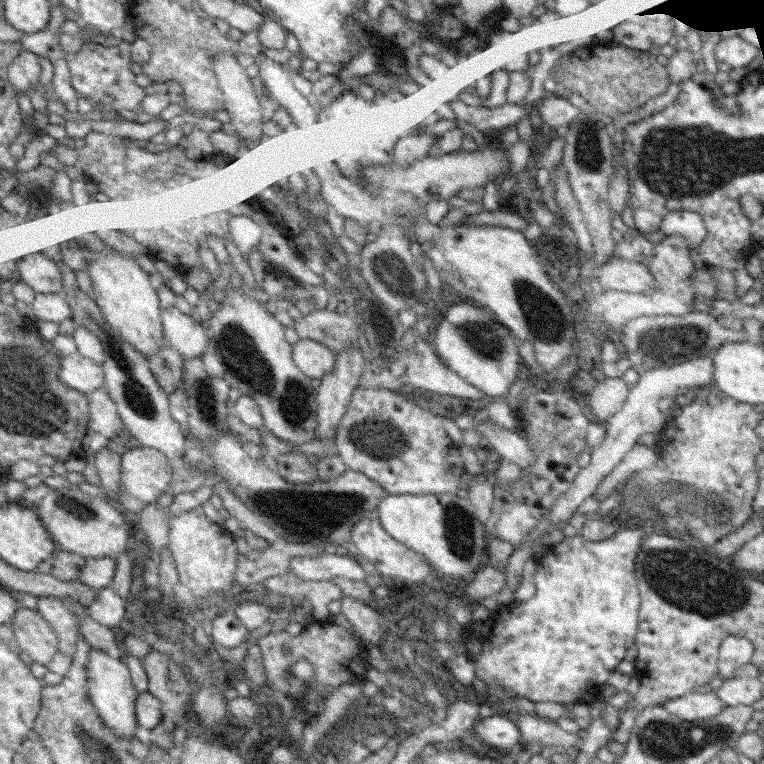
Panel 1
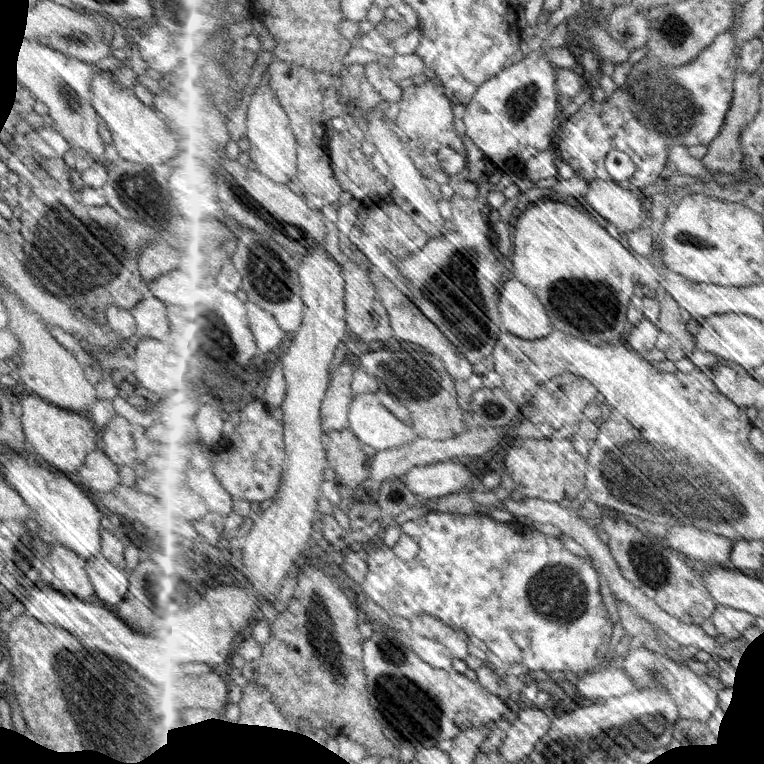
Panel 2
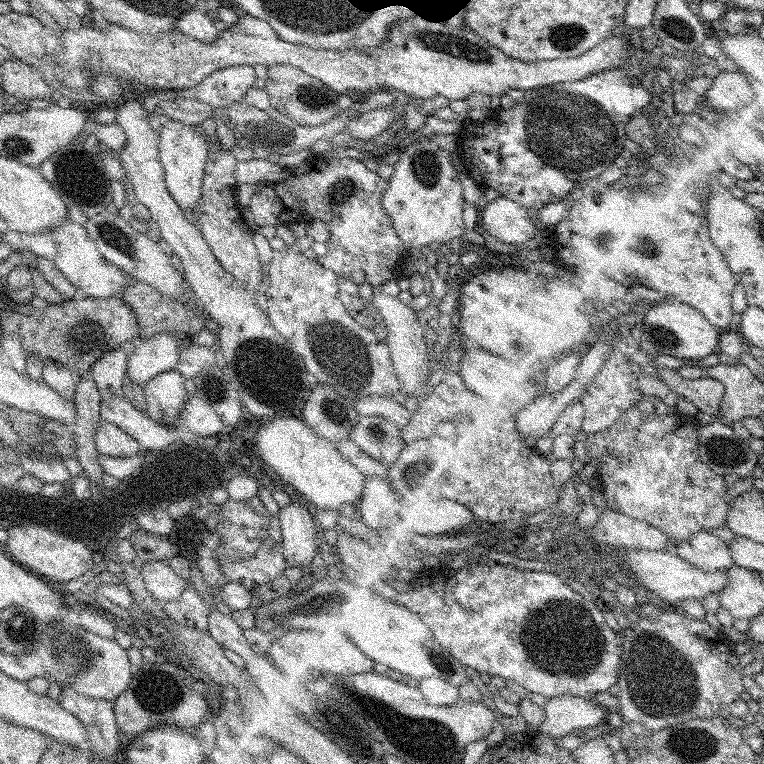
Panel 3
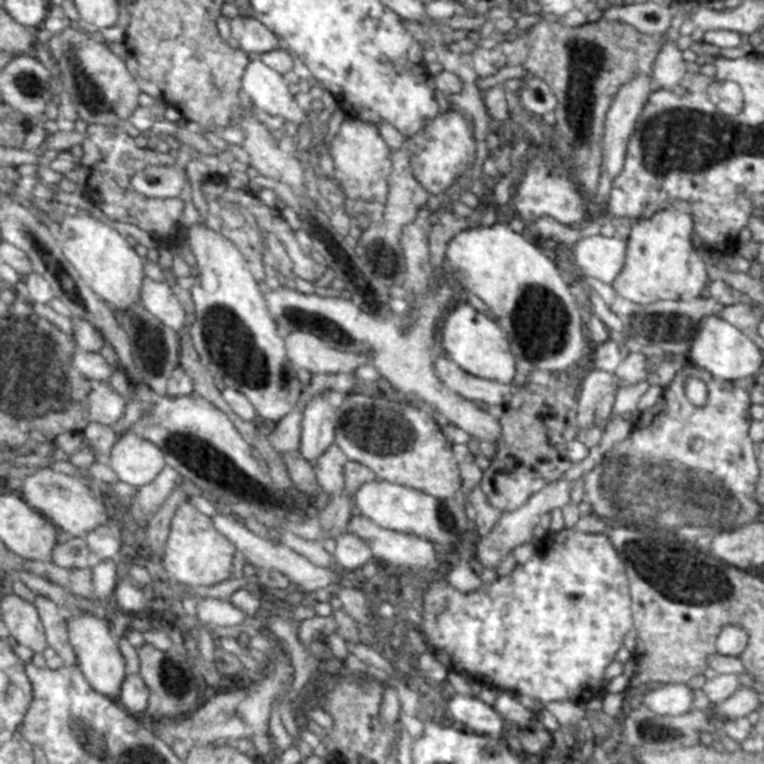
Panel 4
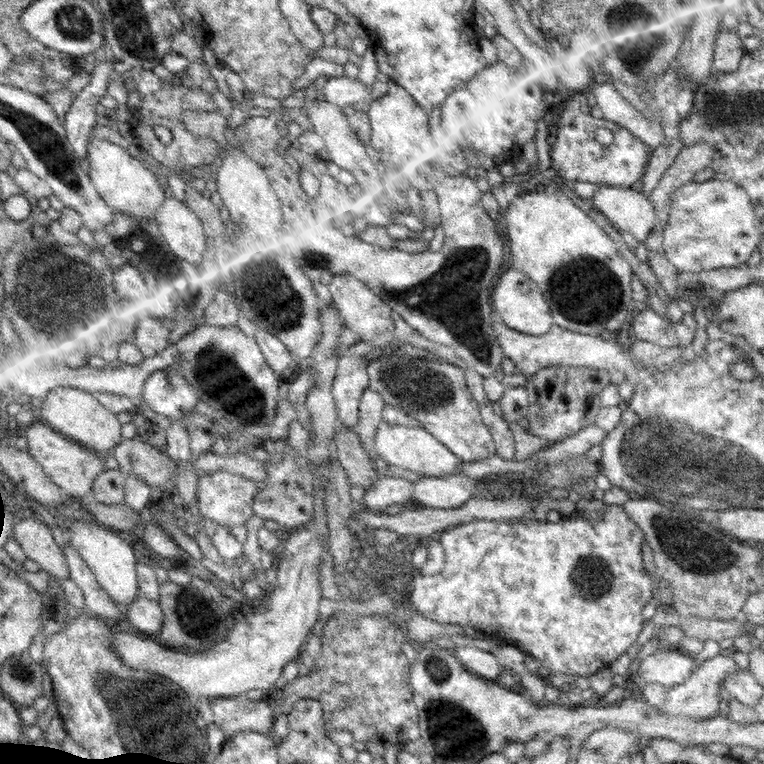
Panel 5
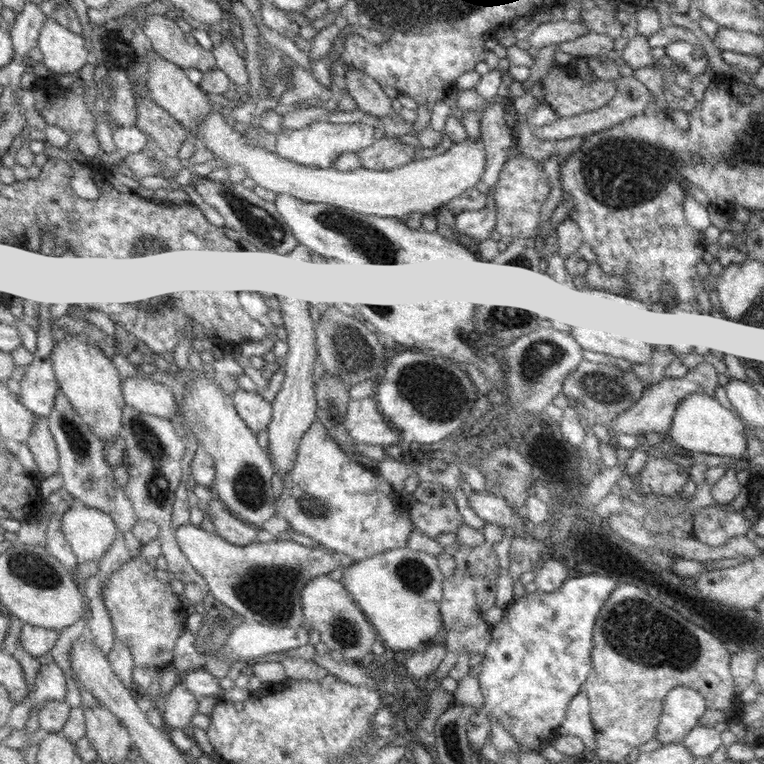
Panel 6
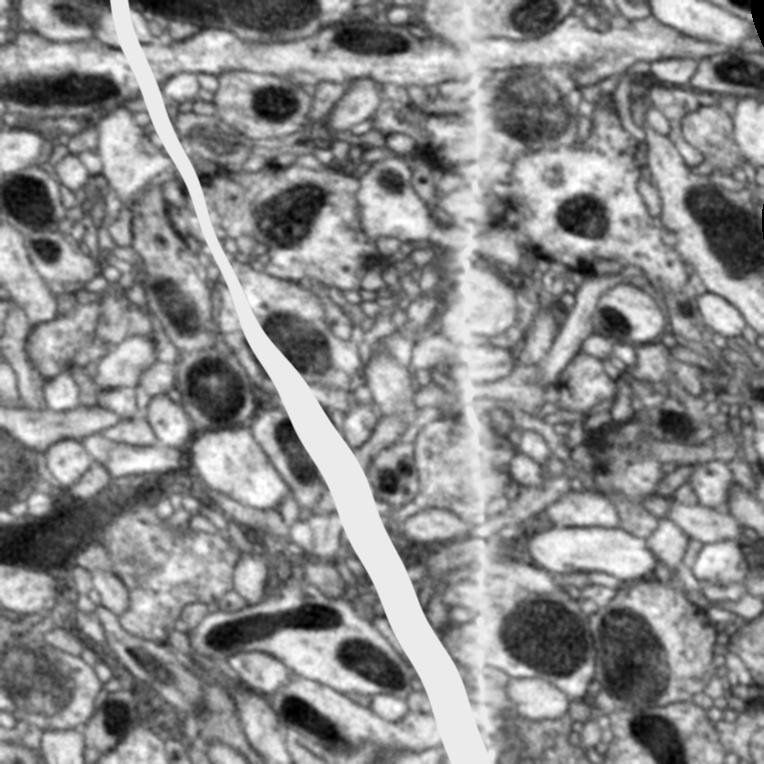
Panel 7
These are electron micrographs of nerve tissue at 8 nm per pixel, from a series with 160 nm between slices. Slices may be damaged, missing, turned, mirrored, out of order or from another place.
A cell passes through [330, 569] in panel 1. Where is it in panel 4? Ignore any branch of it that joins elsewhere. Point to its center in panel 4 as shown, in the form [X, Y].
[351, 553]

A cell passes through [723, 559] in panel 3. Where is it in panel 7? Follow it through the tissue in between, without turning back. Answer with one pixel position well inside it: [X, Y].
[668, 544]

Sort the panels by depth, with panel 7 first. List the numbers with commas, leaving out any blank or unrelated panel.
7, 3, 2, 5, 4, 1, 6

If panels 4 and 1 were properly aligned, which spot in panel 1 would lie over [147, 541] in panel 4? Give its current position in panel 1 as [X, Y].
[152, 554]

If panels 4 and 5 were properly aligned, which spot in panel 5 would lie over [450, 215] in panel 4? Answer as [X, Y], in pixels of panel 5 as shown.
[502, 170]

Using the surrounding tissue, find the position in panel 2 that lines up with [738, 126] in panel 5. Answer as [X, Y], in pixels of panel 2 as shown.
[756, 151]

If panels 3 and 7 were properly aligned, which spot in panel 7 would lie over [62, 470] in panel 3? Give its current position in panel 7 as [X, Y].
[20, 497]

